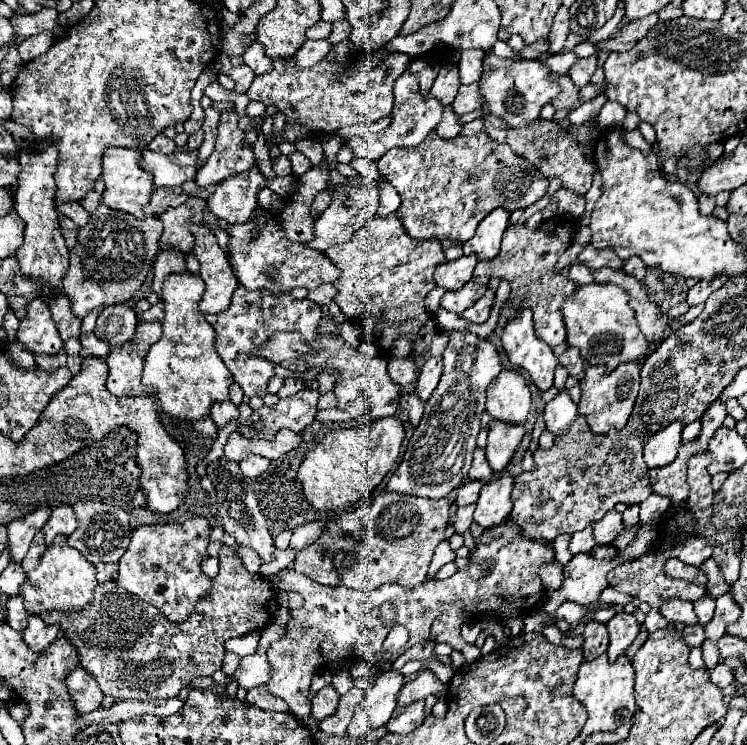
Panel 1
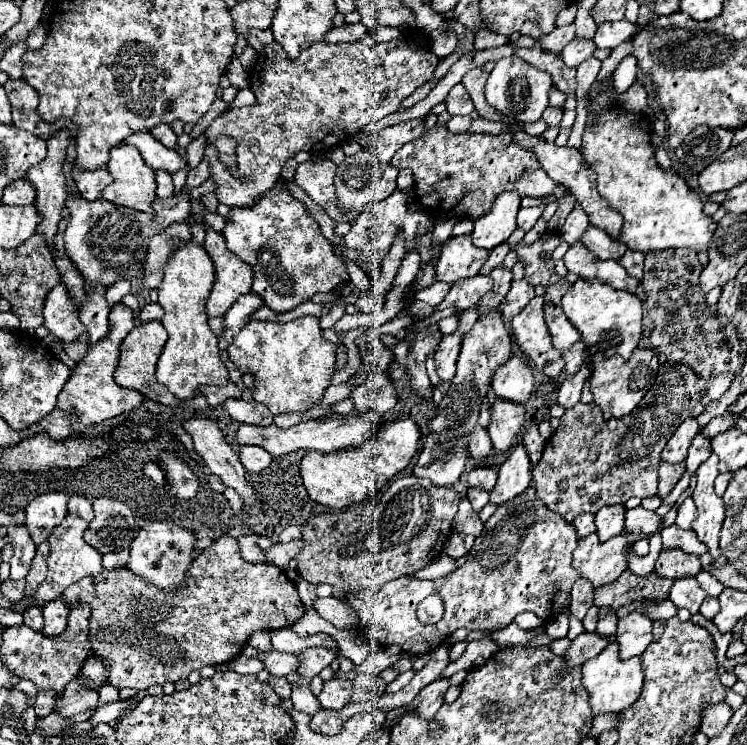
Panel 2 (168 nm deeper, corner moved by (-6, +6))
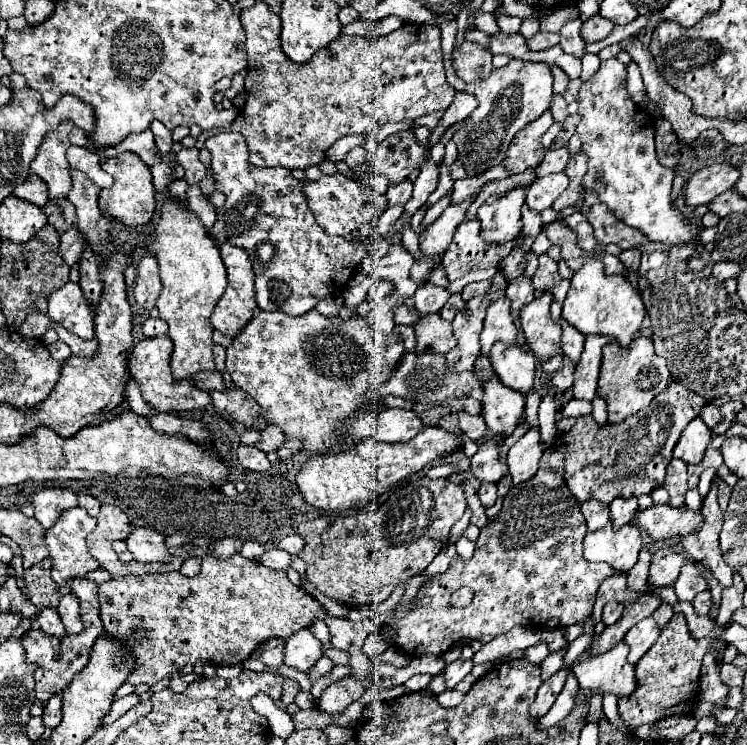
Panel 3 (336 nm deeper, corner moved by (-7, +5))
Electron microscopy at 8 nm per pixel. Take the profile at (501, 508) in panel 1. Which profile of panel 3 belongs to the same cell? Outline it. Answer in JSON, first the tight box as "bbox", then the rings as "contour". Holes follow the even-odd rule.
{"bbox":[508,425,544,485],"contour":[[[534,425],[508,451],[508,467],[510,467],[514,485],[528,481],[538,471],[538,461],[542,453],[544,449],[542,449],[542,439],[540,439],[540,427]]]}

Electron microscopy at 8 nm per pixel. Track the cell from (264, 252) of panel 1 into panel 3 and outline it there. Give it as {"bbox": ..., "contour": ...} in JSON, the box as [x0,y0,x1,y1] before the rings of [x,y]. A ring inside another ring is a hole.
{"bbox":[206,133,366,315],"contour":[[[220,133],[206,141],[206,149],[212,153],[212,171],[216,179],[216,189],[226,195],[222,209],[216,209],[216,223],[208,229],[208,235],[220,245],[230,243],[244,249],[250,257],[256,275],[256,299],[262,311],[284,311],[288,315],[304,315],[312,311],[324,297],[340,289],[354,273],[358,263],[364,259],[366,249],[348,237],[330,237],[316,223],[308,207],[308,199],[302,191],[302,181],[294,179],[284,167],[258,169],[248,165],[246,143],[240,133]]]}

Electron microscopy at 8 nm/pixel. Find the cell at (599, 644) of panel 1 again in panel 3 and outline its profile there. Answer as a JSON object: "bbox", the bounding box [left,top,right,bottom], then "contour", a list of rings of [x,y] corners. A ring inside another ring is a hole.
{"bbox":[602,603,624,625],"contour":[[[606,603],[602,621],[604,621],[606,625],[614,625],[614,623],[622,617],[622,611],[624,611],[624,605],[620,605],[620,603]]]}

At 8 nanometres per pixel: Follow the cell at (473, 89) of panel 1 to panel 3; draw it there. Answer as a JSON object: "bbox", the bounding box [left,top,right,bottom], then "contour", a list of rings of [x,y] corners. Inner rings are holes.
{"bbox":[432,93,478,143],"contour":[[[456,93],[456,97],[454,97],[454,101],[452,101],[452,105],[444,111],[444,117],[440,119],[440,123],[432,129],[432,143],[436,143],[436,141],[440,141],[440,137],[444,135],[444,131],[446,129],[450,129],[454,123],[460,123],[460,121],[464,121],[464,119],[468,119],[470,117],[470,113],[474,111],[478,107],[478,99],[476,97],[472,97],[472,95],[468,95],[468,93]]]}

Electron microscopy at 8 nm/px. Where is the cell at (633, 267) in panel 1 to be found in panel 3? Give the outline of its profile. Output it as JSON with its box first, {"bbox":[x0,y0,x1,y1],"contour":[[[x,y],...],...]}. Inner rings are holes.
{"bbox":[620,249,640,271],"contour":[[[636,249],[622,251],[622,253],[620,253],[620,261],[626,265],[626,269],[638,271],[638,267],[640,267],[640,251],[636,251]]]}

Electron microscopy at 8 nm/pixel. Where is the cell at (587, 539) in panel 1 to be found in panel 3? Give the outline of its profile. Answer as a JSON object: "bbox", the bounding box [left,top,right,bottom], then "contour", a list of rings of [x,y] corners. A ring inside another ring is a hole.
{"bbox":[610,497,638,527],"contour":[[[632,497],[632,499],[614,499],[610,503],[610,519],[614,521],[614,527],[622,527],[622,525],[628,525],[634,515],[638,513],[638,499]]]}

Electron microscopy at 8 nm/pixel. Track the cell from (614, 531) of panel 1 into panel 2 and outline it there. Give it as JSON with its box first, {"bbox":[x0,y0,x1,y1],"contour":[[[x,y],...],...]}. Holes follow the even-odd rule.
{"bbox":[625,506,661,536],"contour":[[[641,506],[625,510],[625,532],[637,536],[649,536],[661,526],[661,518]]]}

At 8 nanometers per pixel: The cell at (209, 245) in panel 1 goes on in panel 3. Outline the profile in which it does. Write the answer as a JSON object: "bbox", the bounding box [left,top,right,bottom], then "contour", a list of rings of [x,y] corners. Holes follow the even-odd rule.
{"bbox":[212,245,258,337],"contour":[[[220,245],[220,253],[222,253],[222,259],[224,259],[224,265],[226,265],[226,271],[228,271],[228,287],[226,287],[226,293],[222,295],[222,299],[218,301],[214,313],[212,313],[212,327],[220,333],[224,333],[226,337],[236,337],[246,325],[248,321],[256,315],[258,311],[258,303],[256,303],[256,291],[254,291],[254,271],[252,271],[252,265],[250,265],[250,259],[248,255],[244,253],[244,249],[240,247],[234,247],[234,245]]]}

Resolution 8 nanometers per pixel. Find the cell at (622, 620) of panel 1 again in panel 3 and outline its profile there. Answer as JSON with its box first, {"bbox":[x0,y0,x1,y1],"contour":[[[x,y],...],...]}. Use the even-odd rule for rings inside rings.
{"bbox":[624,617,660,665],"contour":[[[646,617],[640,623],[636,623],[624,637],[624,643],[630,645],[628,661],[636,665],[644,657],[644,653],[656,643],[658,635],[660,635],[660,627],[652,617]]]}

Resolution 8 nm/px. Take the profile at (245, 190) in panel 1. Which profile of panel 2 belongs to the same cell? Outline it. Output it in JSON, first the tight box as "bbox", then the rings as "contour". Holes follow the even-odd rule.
{"bbox":[205,28,437,208],"contour":[[[419,28],[411,30],[371,30],[361,40],[353,44],[329,46],[325,42],[313,44],[309,50],[299,54],[299,58],[289,60],[285,50],[275,42],[271,32],[251,32],[247,44],[257,48],[257,66],[253,66],[249,74],[249,88],[253,90],[257,104],[249,108],[229,108],[225,114],[213,120],[207,128],[205,136],[209,138],[209,146],[205,148],[205,156],[211,164],[211,174],[215,178],[215,196],[219,204],[227,204],[231,208],[249,208],[261,194],[271,190],[277,180],[281,166],[287,158],[291,158],[299,150],[307,150],[311,154],[325,152],[341,142],[349,140],[363,126],[381,120],[383,116],[395,112],[399,102],[407,98],[415,88],[431,80],[433,70],[437,66],[437,56],[429,48],[429,36]],[[221,136],[231,136],[237,140],[235,156],[237,156],[237,174],[231,174],[229,166],[219,162],[219,152],[215,150],[215,142]]]}

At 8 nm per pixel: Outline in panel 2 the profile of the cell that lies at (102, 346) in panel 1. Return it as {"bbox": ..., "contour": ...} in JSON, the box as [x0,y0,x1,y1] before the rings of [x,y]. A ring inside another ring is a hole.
{"bbox":[79,286,109,344],"contour":[[[97,286],[95,292],[87,294],[87,300],[79,312],[79,318],[89,334],[89,344],[95,344],[103,340],[109,332],[107,316],[109,316],[109,304],[105,302],[105,288]]]}

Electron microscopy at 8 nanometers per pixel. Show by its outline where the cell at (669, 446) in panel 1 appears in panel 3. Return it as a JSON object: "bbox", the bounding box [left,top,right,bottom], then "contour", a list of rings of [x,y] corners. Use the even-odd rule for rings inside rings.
{"bbox":[674,417,712,463],"contour":[[[696,417],[692,423],[688,423],[684,435],[674,447],[674,457],[682,459],[684,463],[700,463],[710,439],[712,439],[710,427],[700,417]]]}

